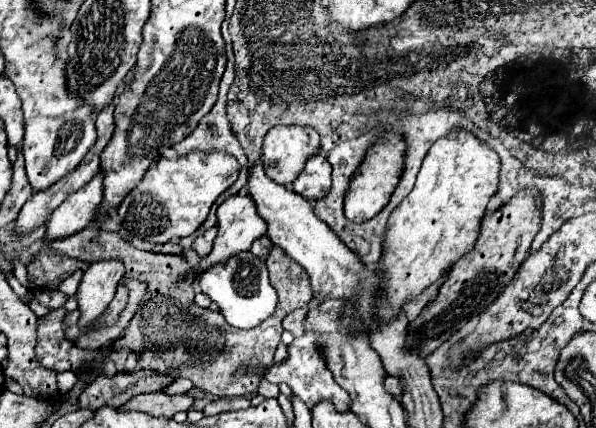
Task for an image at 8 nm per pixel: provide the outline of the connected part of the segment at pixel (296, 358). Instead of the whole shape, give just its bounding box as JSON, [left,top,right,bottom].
[261,330,349,412]

